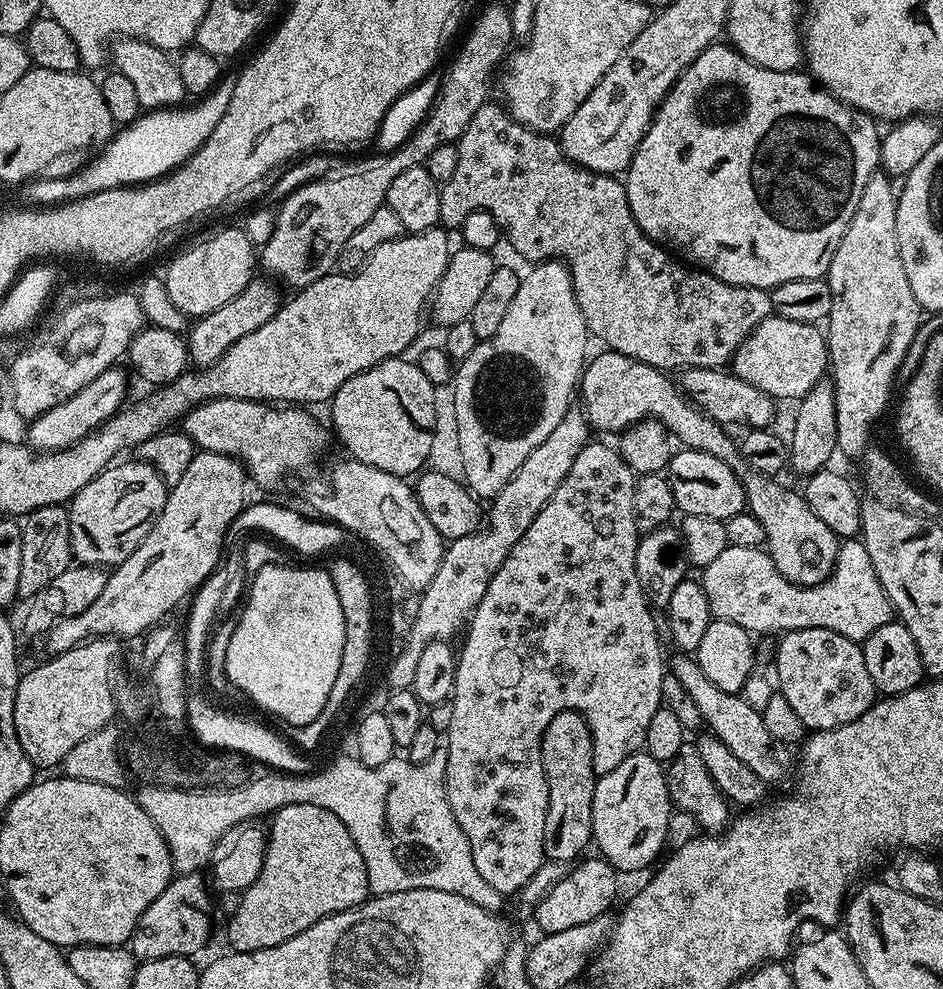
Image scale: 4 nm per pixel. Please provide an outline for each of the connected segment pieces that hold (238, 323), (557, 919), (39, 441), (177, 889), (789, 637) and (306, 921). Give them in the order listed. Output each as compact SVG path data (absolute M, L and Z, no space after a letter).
M253 278L242 290L242 294L238 294L238 298L230 298L230 302L226 302L226 306L218 306L218 310L199 317L191 325L186 339L188 354L193 365L213 364L218 358L222 358L222 354L226 350L230 350L230 346L234 342L238 342L238 338L250 334L250 330L258 330L258 326L262 326L266 322L270 322L270 318L274 318L274 314L281 306L282 296L272 289L273 281L271 279L263 279Z
M595 859L572 866L577 868L569 867L563 878L535 904L536 924L541 928L539 930L541 933L547 934L567 930L573 926L582 926L582 922L590 922L590 918L598 918L609 911L608 907L616 900L618 873L607 860Z
M120 366L103 370L92 382L78 390L73 397L67 398L60 405L54 405L33 419L28 424L27 443L41 452L59 452L62 448L77 444L82 438L86 438L91 432L102 427L111 416L115 416L121 408L125 407L124 395L128 392L129 376L129 373L125 372L120 369Z
M200 872L177 875L166 886L166 890L162 890L162 894L158 894L158 898L154 898L150 906L146 906L142 918L138 918L138 926L130 941L130 951L137 961L157 960L171 956L192 958L195 957L195 952L200 952L207 946L208 935L212 932L212 896L208 893L209 881L207 879L204 881L202 877Z
M795 628L793 632L783 633L779 640L780 645L776 648L778 692L786 698L786 702L790 702L805 729L823 730L854 722L854 718L862 718L862 714L866 714L866 710L876 703L878 693L874 682L870 682L870 670L866 670L863 647L857 641L825 628Z
M291 804L280 808L271 817L272 829L268 832L268 849L264 852L264 864L259 865L257 880L246 888L239 897L240 905L228 924L228 940L233 952L253 952L278 946L294 934L302 934L314 922L339 912L356 908L369 899L366 862L350 838L350 830L342 826L339 818L334 818L330 810L313 804Z

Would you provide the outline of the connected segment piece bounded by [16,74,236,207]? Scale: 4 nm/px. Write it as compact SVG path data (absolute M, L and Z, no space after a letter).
M224 74L215 88L200 101L192 103L192 106L153 109L143 113L134 123L125 125L115 133L99 151L100 156L90 161L80 172L62 178L39 176L19 185L16 190L19 203L23 207L53 207L80 200L92 193L100 193L104 189L136 186L167 175L173 168L187 161L213 133L214 126L222 122L230 106L230 98L234 95L235 85L236 76Z

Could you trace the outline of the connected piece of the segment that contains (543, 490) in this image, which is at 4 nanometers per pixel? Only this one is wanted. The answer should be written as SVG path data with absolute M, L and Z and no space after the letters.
M579 407L569 408L562 422L554 426L550 438L546 438L546 442L542 442L542 446L538 446L538 450L534 450L534 454L530 454L530 458L526 458L522 466L518 466L514 478L510 478L510 482L502 486L500 493L491 497L492 509L487 509L483 527L476 533L451 541L445 547L438 574L430 578L430 586L419 597L417 618L409 631L404 652L392 658L387 665L389 689L411 689L422 650L426 650L426 646L430 646L430 642L435 640L451 641L456 627L460 623L461 627L476 611L476 607L482 602L482 594L486 594L490 586L490 578L498 574L502 562L506 562L518 538L522 538L522 534L530 530L530 522L538 518L540 511L550 502L554 490L558 490L558 486L562 486L562 482L570 474L574 458L578 458L581 450L589 444L588 432L590 433L588 417Z

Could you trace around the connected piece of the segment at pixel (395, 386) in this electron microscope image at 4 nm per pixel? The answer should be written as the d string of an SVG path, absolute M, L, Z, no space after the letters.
M408 358L384 360L350 378L332 396L330 424L335 439L337 436L352 451L349 452L351 459L366 462L366 466L374 466L378 470L386 470L386 474L411 477L428 464L428 455L436 444L436 392L430 378L422 374L419 363L412 361L411 364Z

